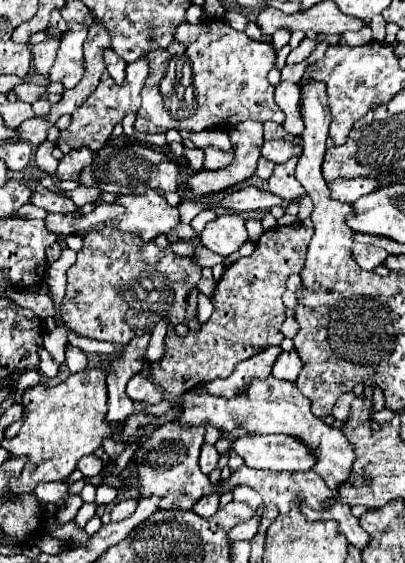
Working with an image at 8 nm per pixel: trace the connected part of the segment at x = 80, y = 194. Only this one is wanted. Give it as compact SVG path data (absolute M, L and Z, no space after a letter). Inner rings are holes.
M79 185L75 190L69 192L58 190L54 187L50 187L49 190L61 194L62 196L67 196L68 198L71 198L71 200L73 200L74 204L78 208L81 208L88 202L97 200L102 193L98 186L84 187L82 185Z

